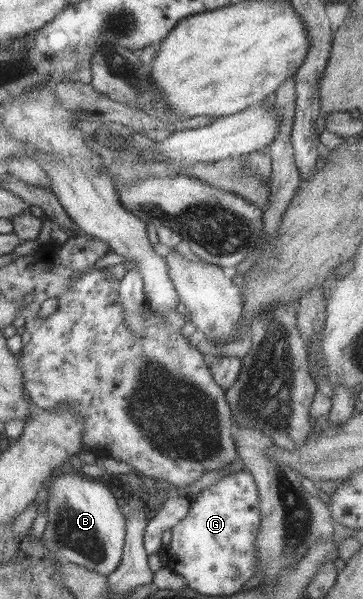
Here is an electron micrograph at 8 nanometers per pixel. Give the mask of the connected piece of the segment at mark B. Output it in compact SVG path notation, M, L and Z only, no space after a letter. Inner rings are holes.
M61 473L50 481L48 489L42 487L38 499L40 498L46 503L43 512L47 515L47 521L39 541L43 543L43 547L51 555L55 555L57 560L72 562L105 576L115 572L115 568L121 562L126 520L123 519L117 507L115 496L108 487L97 481L89 480L83 474L78 476L73 473Z

